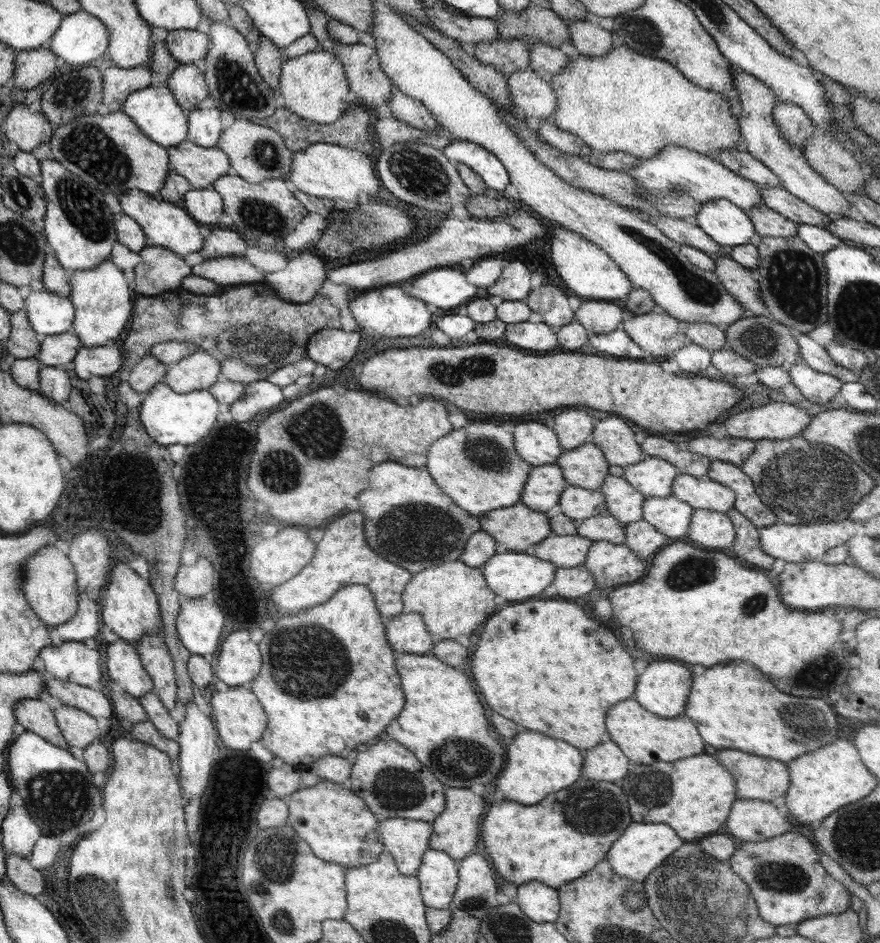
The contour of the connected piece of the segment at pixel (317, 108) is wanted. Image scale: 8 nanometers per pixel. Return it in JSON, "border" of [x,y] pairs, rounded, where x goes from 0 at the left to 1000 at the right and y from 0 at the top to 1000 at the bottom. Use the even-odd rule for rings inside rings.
{"border":[[[361,51],[343,59],[328,60],[320,67],[316,103],[319,112],[342,122],[342,125],[359,129],[364,133],[377,133],[395,117],[394,81],[391,81],[391,68],[383,58],[375,54]]]}

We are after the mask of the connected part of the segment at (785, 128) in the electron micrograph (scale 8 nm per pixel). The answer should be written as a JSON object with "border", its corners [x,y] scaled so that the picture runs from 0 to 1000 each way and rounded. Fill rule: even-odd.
{"border":[[[883,106],[877,121],[889,146],[894,153],[911,158],[913,162],[913,153],[926,141],[927,137],[920,123],[911,117],[911,113],[892,106]]]}

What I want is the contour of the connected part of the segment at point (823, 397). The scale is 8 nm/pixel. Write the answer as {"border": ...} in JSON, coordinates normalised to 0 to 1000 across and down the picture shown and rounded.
{"border":[[[914,385],[895,388],[899,405],[920,426],[940,428],[953,420],[957,405],[949,399],[930,394]]]}

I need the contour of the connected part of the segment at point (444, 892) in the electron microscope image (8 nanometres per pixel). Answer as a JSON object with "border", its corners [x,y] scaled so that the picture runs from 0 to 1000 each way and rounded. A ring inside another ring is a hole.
{"border":[[[488,900],[473,930],[478,935],[478,949],[485,962],[498,965],[514,963],[523,933],[523,914],[511,910],[507,902]]]}

